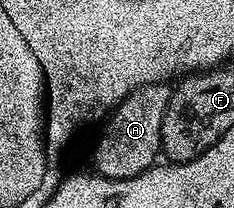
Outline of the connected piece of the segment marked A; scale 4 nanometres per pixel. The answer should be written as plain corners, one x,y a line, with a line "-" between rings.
165,84
140,86
118,102
117,107
104,119
105,127
93,146
93,166
105,178
123,180
139,176
158,161
161,154
161,129
163,112
167,112
170,87

